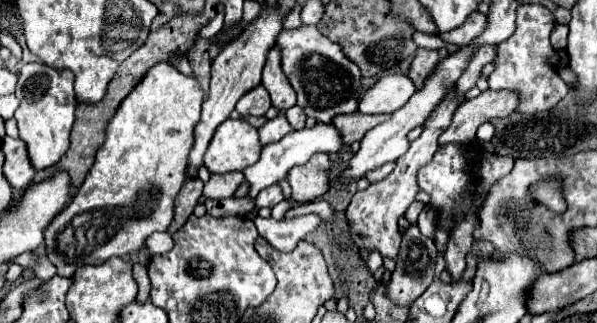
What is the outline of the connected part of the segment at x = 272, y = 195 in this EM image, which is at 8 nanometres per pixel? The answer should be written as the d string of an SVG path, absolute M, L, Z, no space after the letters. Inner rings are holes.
M274 184L274 186L268 186L268 188L264 188L260 194L258 194L258 198L256 198L256 206L258 208L264 208L264 206L274 206L274 204L278 204L280 200L284 200L284 196L282 196L282 188L280 188L280 184Z

